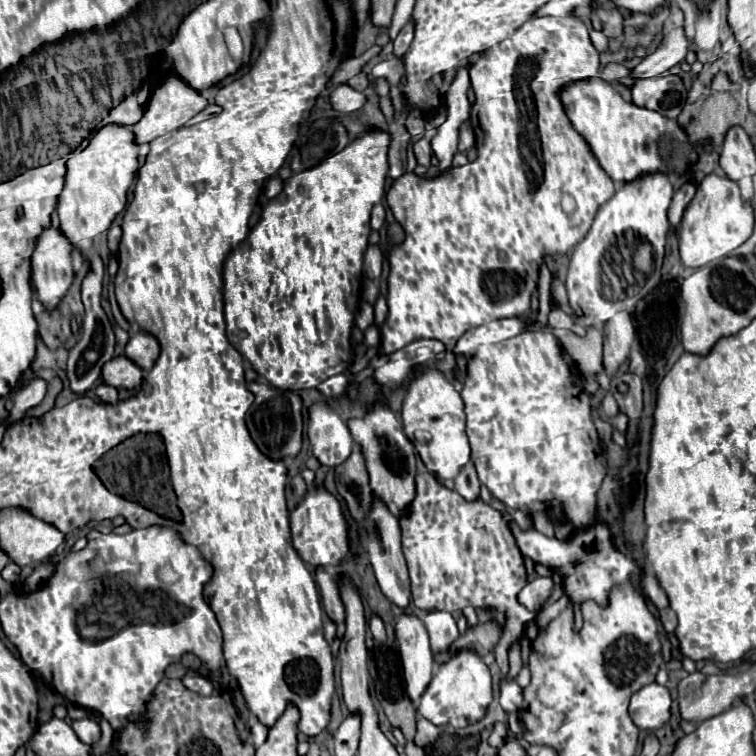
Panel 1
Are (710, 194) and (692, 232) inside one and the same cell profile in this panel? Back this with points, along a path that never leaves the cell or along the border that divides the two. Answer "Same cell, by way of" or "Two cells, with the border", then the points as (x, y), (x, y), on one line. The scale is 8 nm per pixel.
Same cell, by way of (712, 221)

